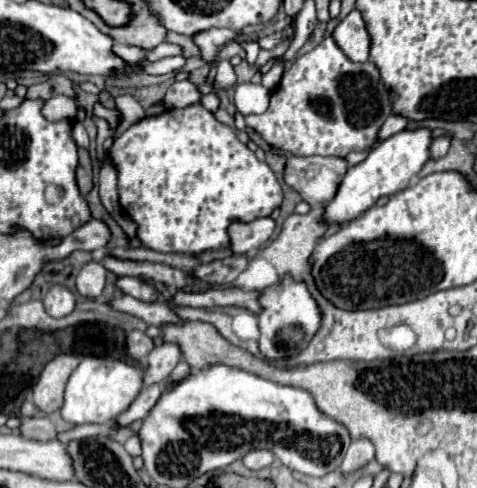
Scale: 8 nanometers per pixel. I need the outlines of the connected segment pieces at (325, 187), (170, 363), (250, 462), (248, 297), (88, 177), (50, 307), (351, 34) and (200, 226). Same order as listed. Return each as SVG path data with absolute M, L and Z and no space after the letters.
M290 156L286 162L284 180L310 206L326 206L334 200L346 170L348 162L344 158Z
M164 342L164 344L156 346L146 358L144 384L164 382L180 360L182 360L182 356L180 356L180 348L176 348L176 344Z
M252 450L252 452L244 454L244 458L242 458L244 466L250 470L260 470L260 468L272 464L272 460L274 460L272 452L264 452L264 450Z
M208 288L204 292L188 292L176 290L172 296L174 306L190 306L190 308L214 308L214 306L242 306L250 312L258 314L258 292L242 292L238 288Z
M84 148L78 150L78 156L80 156L80 166L78 166L78 172L76 172L78 188L80 188L82 196L88 196L88 192L94 186L94 182L92 182L92 160L90 160L90 154Z
M52 286L44 298L44 308L52 318L64 318L74 310L74 294L64 286Z
M352 10L332 32L336 44L352 62L366 62L370 52L368 28L364 28L364 18L360 12Z
M200 102L140 120L114 140L110 156L118 168L120 204L138 224L136 236L156 252L196 254L224 248L228 246L226 230L232 220L250 222L260 216L270 216L282 202L282 188L268 164L260 162L256 154L236 138L236 132L220 124Z

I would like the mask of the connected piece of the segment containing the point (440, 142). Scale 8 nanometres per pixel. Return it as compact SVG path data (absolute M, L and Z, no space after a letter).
M442 136L442 138L434 138L434 142L432 142L432 158L438 160L438 158L446 156L448 146L450 146L450 138L446 138L446 136Z

